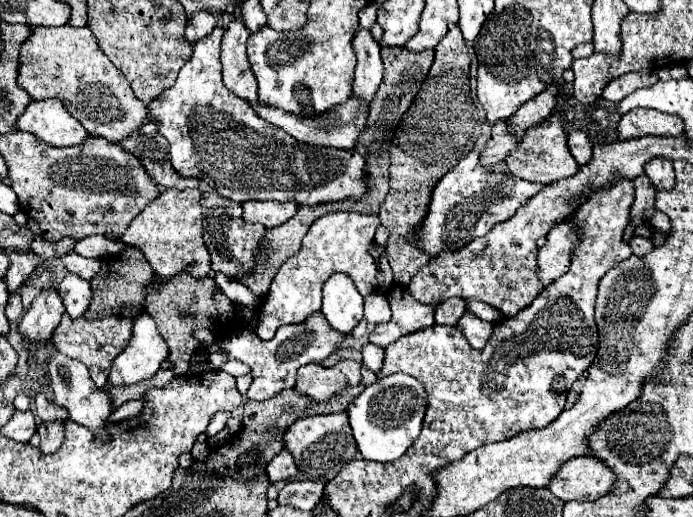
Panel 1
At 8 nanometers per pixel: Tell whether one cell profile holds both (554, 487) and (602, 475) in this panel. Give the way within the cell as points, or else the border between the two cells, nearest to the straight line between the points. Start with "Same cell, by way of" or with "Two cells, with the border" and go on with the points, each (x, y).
Same cell, by way of (567, 495)

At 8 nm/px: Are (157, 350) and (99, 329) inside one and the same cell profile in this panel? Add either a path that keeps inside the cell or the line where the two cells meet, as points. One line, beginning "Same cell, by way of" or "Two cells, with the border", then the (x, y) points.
Two cells, with the border (108, 386), (109, 373), (113, 361), (132, 339), (133, 319)

